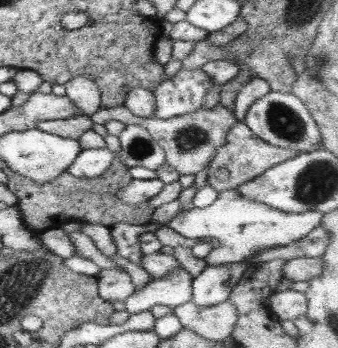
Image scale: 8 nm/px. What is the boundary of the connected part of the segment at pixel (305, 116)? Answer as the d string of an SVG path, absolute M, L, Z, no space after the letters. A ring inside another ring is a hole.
M271 91L250 106L243 123L264 142L282 148L292 148L304 154L312 152L313 148L317 148L316 141L321 141L313 117L307 106L296 95Z

